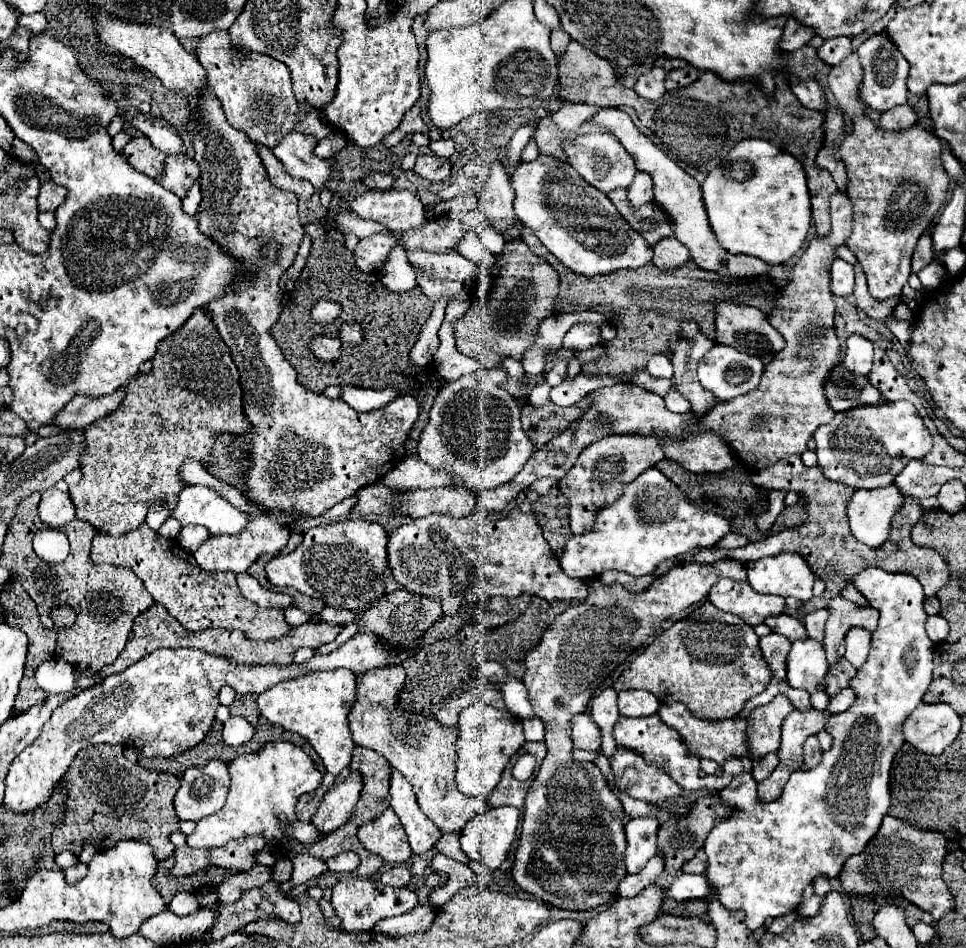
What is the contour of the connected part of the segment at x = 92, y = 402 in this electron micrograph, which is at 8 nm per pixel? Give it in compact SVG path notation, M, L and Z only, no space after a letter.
M121 386L113 394L91 398L91 396L73 396L73 400L61 410L61 416L57 416L55 424L61 428L85 428L91 422L99 420L101 416L113 412L127 396L127 388Z

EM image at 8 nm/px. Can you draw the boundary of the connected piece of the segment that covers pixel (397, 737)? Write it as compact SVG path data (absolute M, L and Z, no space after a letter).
M385 666L365 672L357 686L357 704L349 718L353 742L357 746L375 750L399 770L413 786L421 812L433 820L441 832L461 832L465 822L485 812L485 798L471 798L457 792L455 784L455 738L457 726L443 726L433 716L421 714L409 706L401 706L401 692L405 690L403 666Z

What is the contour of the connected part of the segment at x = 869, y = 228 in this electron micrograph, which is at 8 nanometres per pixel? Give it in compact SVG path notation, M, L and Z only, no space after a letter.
M849 54L845 62L833 66L829 74L829 88L835 94L841 110L845 110L847 116L851 116L853 132L843 140L841 144L841 160L847 168L847 196L853 204L853 234L847 240L847 246L861 262L869 294L875 300L887 300L901 294L903 286L907 284L911 276L911 254L915 250L917 238L935 222L945 196L949 188L949 176L941 164L941 140L927 132L923 126L915 124L907 130L889 132L885 128L879 128L869 116L867 106L861 98L861 82L863 82L863 66L857 58L857 54Z

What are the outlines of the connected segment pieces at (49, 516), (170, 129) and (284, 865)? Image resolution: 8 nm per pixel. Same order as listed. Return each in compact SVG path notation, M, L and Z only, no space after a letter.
M49 492L41 496L39 518L49 526L63 526L75 518L75 504L67 492Z
M137 116L135 120L131 120L131 126L143 132L157 150L171 156L185 156L185 144L181 136L177 134L177 128L167 120L159 120L153 116Z
M281 858L281 860L277 862L277 866L275 866L273 882L281 884L281 882L289 880L289 878L291 878L291 872L293 872L293 864L291 864L291 860L289 860L289 858Z

